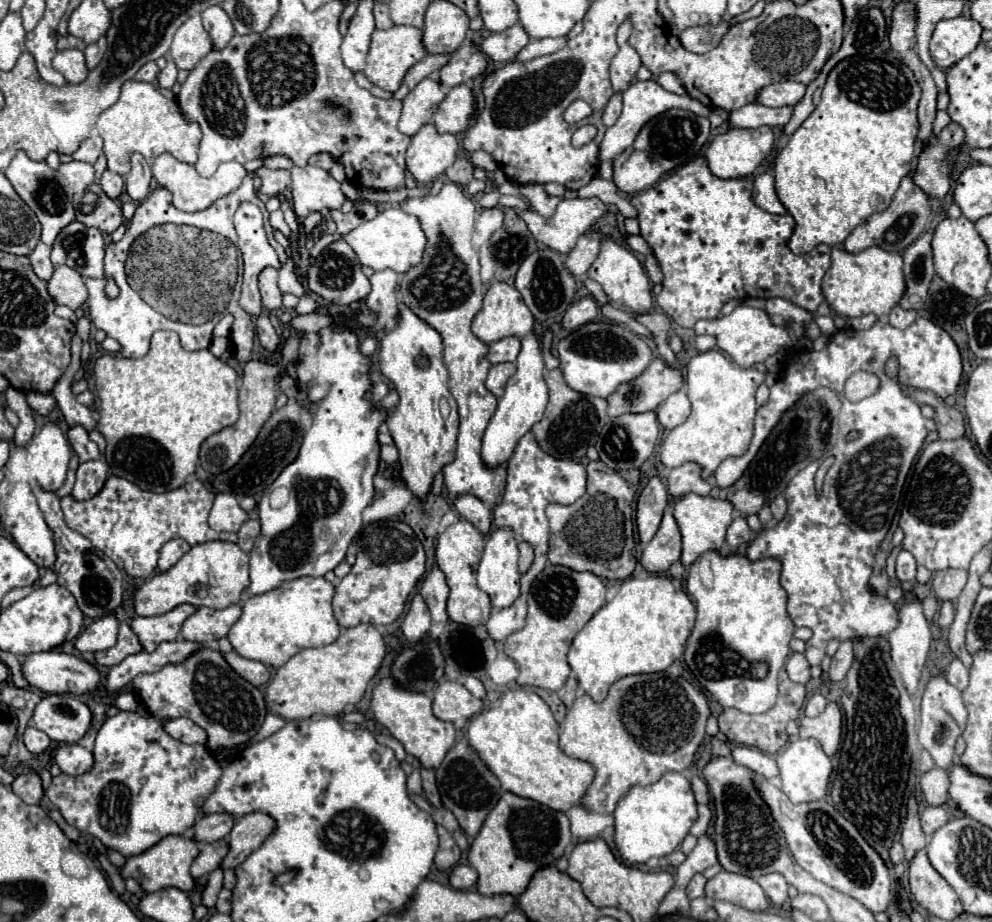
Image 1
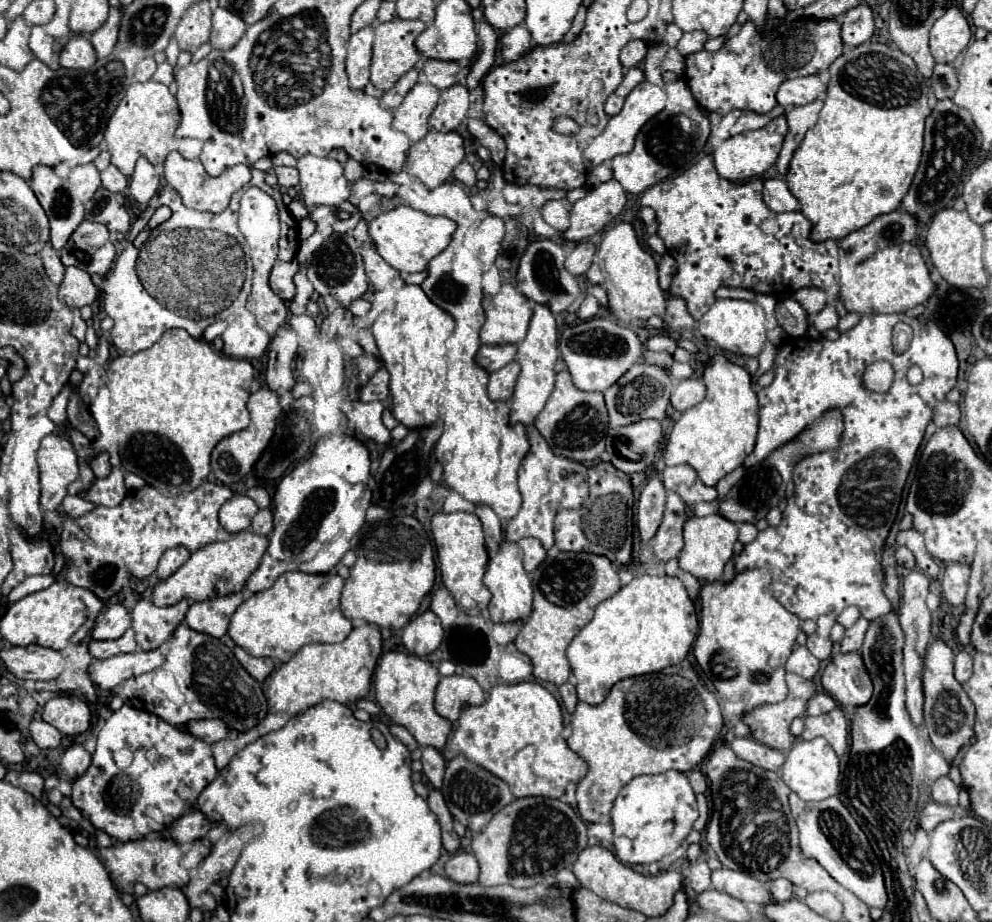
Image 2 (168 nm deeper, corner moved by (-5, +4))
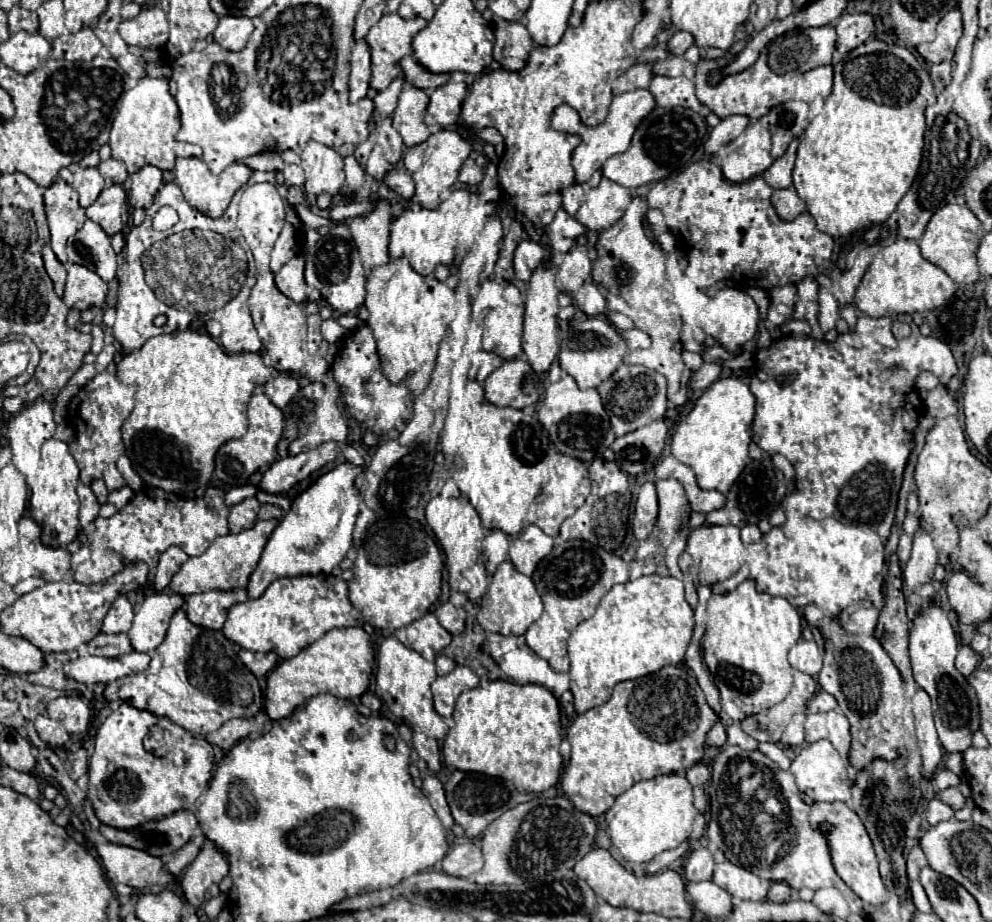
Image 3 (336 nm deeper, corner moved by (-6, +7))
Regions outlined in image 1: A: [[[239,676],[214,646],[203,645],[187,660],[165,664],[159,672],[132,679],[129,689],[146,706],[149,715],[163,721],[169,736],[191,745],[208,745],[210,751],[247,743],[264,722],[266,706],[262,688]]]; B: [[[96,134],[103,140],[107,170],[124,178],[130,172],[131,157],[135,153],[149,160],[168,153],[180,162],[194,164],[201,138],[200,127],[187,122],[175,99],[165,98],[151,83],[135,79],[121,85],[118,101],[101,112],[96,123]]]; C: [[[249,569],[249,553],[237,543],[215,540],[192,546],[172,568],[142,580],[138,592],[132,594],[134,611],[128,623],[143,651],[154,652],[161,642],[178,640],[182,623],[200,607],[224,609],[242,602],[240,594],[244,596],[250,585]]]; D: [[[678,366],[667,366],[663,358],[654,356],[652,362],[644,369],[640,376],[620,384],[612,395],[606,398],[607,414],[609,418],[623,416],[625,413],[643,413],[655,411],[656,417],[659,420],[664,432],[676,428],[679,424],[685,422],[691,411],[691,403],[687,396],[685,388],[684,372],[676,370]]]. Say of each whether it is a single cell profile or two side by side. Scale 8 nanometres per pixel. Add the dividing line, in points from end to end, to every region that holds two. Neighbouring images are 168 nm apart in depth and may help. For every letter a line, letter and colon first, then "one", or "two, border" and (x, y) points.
A: two, border (163, 721), (179, 716), (189, 717), (206, 732), (208, 744)
B: one
C: two, border (197, 608), (190, 603), (180, 603), (158, 615), (133, 614)
D: two, border (683, 386), (674, 391), (655, 411)

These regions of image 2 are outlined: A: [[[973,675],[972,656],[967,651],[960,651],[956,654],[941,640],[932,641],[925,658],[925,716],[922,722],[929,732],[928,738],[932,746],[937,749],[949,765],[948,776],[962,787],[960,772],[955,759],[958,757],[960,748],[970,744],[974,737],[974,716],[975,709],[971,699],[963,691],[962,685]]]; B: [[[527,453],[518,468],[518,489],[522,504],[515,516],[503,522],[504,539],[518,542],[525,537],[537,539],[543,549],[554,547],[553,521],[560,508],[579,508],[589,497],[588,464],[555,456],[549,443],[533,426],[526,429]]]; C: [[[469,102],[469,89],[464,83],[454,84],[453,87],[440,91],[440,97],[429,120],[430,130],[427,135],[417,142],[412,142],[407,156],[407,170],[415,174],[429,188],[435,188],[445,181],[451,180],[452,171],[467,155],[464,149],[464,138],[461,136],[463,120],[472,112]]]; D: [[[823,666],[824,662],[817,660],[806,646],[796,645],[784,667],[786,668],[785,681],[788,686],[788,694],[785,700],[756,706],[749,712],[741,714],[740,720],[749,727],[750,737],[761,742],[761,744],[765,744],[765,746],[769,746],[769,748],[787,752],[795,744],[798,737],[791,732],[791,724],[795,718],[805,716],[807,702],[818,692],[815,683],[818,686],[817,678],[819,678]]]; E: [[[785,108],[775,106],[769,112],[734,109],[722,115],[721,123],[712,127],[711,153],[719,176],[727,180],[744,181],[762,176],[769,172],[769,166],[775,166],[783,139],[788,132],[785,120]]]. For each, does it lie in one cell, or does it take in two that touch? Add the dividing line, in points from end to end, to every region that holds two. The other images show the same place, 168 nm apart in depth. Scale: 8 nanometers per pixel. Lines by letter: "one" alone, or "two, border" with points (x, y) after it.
A: two, border (955, 654), (952, 659), (953, 675), (961, 685)
B: one
C: two, border (430, 127), (443, 132), (460, 130)
D: two, border (786, 673), (792, 672), (802, 677), (816, 680)
E: two, border (784, 117), (775, 117), (763, 127), (735, 133), (714, 144)

